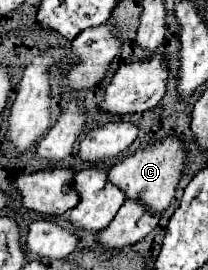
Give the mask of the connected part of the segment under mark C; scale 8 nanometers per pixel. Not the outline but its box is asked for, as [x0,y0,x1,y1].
[109,136,187,212]

